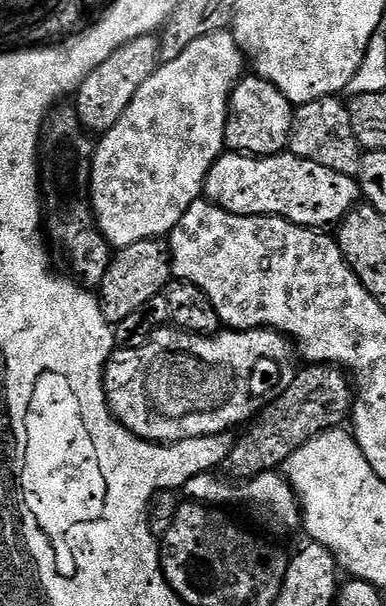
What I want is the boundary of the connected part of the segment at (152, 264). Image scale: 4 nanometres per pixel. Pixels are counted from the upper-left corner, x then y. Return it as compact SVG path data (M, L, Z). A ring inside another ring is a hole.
M165 238L136 241L136 245L121 248L111 258L108 269L100 284L100 302L104 317L112 324L118 324L140 309L157 295L165 292L172 278L170 245Z

